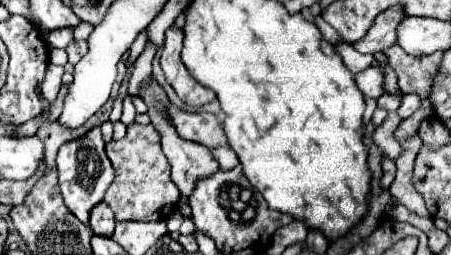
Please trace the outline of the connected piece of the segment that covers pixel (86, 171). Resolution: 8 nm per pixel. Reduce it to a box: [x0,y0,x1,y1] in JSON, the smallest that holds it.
[58,128,114,224]

